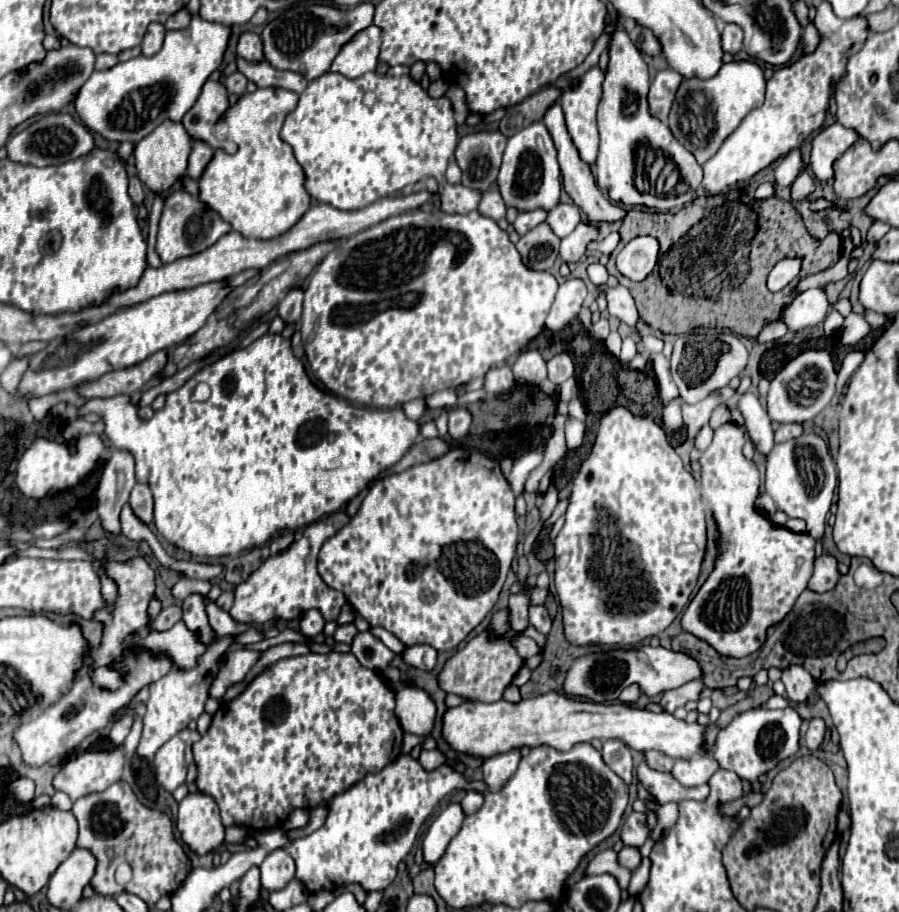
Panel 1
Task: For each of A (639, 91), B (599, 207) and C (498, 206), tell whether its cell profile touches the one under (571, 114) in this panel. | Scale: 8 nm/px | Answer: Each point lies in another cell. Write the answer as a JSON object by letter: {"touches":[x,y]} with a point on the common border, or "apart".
{"A":{"touches":[598,145]},"B":{"touches":[571,137]},"C":"apart"}

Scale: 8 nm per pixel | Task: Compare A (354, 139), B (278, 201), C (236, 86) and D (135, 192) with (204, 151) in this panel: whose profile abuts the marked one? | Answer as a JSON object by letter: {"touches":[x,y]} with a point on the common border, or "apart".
{"A":"apart","B":{"touches":[206,164]},"C":"apart","D":"apart"}

